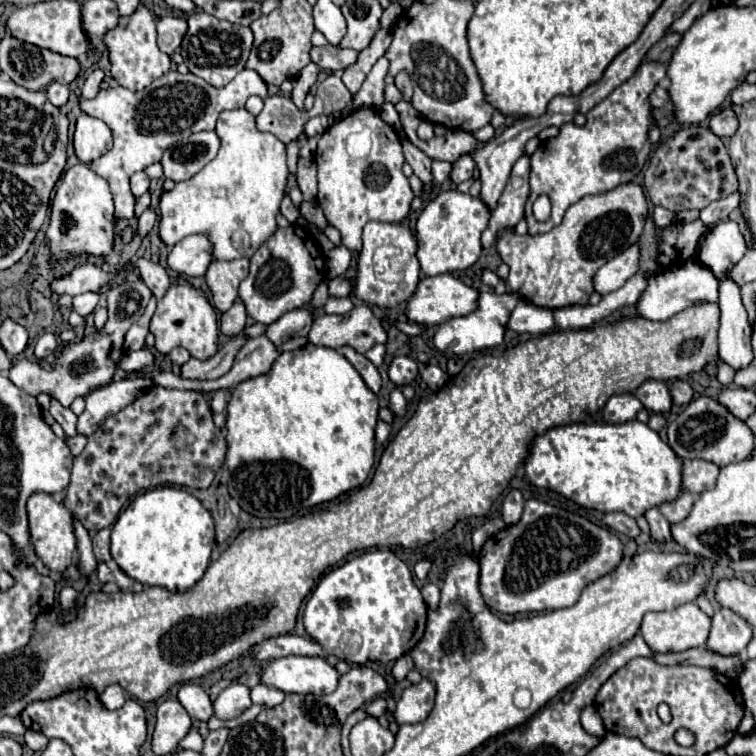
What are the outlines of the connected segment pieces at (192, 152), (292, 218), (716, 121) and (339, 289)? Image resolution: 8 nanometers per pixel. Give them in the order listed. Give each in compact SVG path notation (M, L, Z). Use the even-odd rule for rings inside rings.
M214 131L192 133L190 137L168 147L162 157L164 177L172 181L190 179L206 163L210 163L220 147L220 139Z
M288 195L282 199L280 213L282 213L290 223L296 223L296 219L298 219L298 211L296 211L296 207L292 205L292 201L290 201Z
M730 107L710 117L710 131L718 137L732 137L736 133L736 127L738 127L738 119Z
M334 277L328 281L328 295L330 297L348 297L350 295L350 283L346 277Z

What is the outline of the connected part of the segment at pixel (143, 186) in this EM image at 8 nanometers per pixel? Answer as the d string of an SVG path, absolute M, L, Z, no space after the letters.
M138 171L138 173L134 173L134 175L130 177L130 189L132 189L134 197L144 195L144 193L148 191L149 186L150 179L148 179L148 175L146 175L144 171Z

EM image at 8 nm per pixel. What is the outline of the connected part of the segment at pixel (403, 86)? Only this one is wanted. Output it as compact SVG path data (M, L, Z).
M400 71L400 73L394 77L394 85L396 85L398 91L402 93L402 99L404 99L404 101L410 101L410 99L412 99L412 85L410 85L410 79L408 79L408 73L406 73L406 71Z

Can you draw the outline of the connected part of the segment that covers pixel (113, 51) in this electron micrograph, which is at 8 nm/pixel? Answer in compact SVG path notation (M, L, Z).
M140 5L130 17L122 17L118 27L104 37L110 59L110 75L126 89L140 91L170 69L170 57L156 45L156 21L146 5Z

